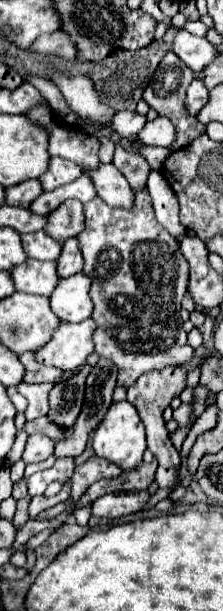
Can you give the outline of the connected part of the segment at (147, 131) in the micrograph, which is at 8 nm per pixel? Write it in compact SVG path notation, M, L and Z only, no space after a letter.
M158 116L156 120L146 122L146 126L138 132L138 138L146 146L170 146L176 140L176 128L168 118Z

